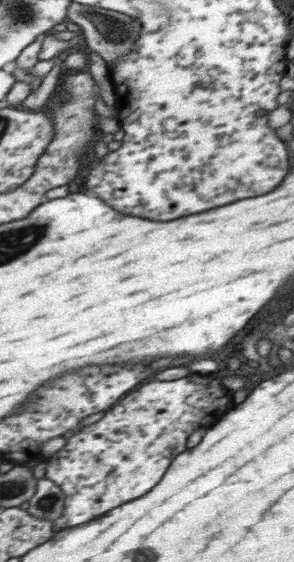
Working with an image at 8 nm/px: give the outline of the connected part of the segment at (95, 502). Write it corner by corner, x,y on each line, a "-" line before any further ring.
187,375
175,381
151,381
135,389
135,393
129,393
115,405
115,409
109,409
99,421
83,427
79,433
71,435
63,449
53,453
45,463
44,477
52,481
63,491
63,513
59,519
55,519
55,527
73,527
85,521
91,521
105,511
127,503
131,499
137,499
145,495
163,475
169,461
165,457
175,457
185,449
185,439
197,429
205,429
229,407
229,395
219,387
219,383
211,377
201,375

